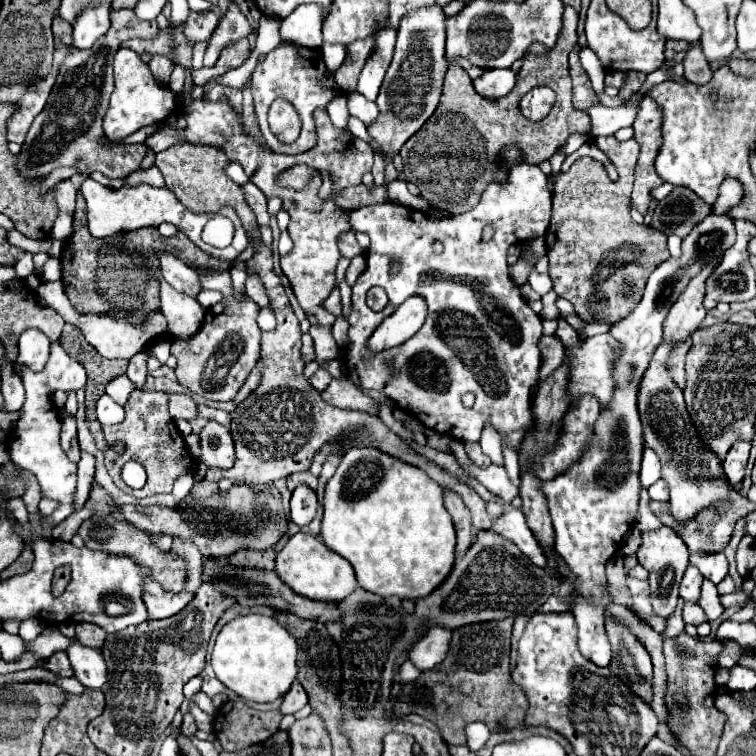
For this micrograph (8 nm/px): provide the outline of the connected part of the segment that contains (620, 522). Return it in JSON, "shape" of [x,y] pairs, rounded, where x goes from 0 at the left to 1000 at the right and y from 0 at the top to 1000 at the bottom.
{"shape":[[[940,283],[903,317],[903,339],[898,344],[885,341],[864,357],[845,405],[808,437],[811,447],[821,455],[821,468],[811,479],[813,519],[808,534],[792,545],[787,582],[782,585],[782,593],[776,593],[776,603],[771,603],[755,624],[745,624],[745,630],[713,640],[713,648],[724,656],[731,685],[734,728],[761,762],[755,804],[766,831],[766,862],[790,881],[806,881],[808,876],[808,854],[798,828],[800,802],[808,796],[808,788],[800,780],[800,746],[813,735],[819,714],[824,714],[837,696],[848,651],[845,619],[851,603],[851,566],[843,545],[845,503],[861,479],[861,466],[877,452],[877,423],[888,402],[893,402],[911,370],[925,362],[935,347],[954,341],[967,323],[972,323],[970,291]]]}

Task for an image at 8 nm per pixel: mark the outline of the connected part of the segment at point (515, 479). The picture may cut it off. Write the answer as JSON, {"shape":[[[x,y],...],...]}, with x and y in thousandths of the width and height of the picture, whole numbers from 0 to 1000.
{"shape":[[[665,590],[665,603],[668,603],[668,622],[673,627],[673,635],[687,646],[687,608],[684,608],[684,601],[676,598],[676,593]]]}

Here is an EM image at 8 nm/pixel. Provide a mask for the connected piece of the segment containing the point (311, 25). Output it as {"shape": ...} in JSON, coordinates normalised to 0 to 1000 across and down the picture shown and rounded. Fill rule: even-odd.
{"shape":[[[401,5],[385,21],[372,26],[372,53],[390,56],[406,63],[425,63],[425,11],[419,5]]]}

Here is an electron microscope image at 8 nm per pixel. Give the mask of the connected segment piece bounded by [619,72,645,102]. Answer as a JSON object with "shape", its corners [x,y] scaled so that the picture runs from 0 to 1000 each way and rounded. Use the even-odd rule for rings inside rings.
{"shape":[[[832,95],[832,103],[829,103],[827,114],[819,119],[819,127],[824,130],[824,135],[835,132],[835,127],[848,116],[851,108],[853,108],[853,98],[848,98],[848,95]]]}

